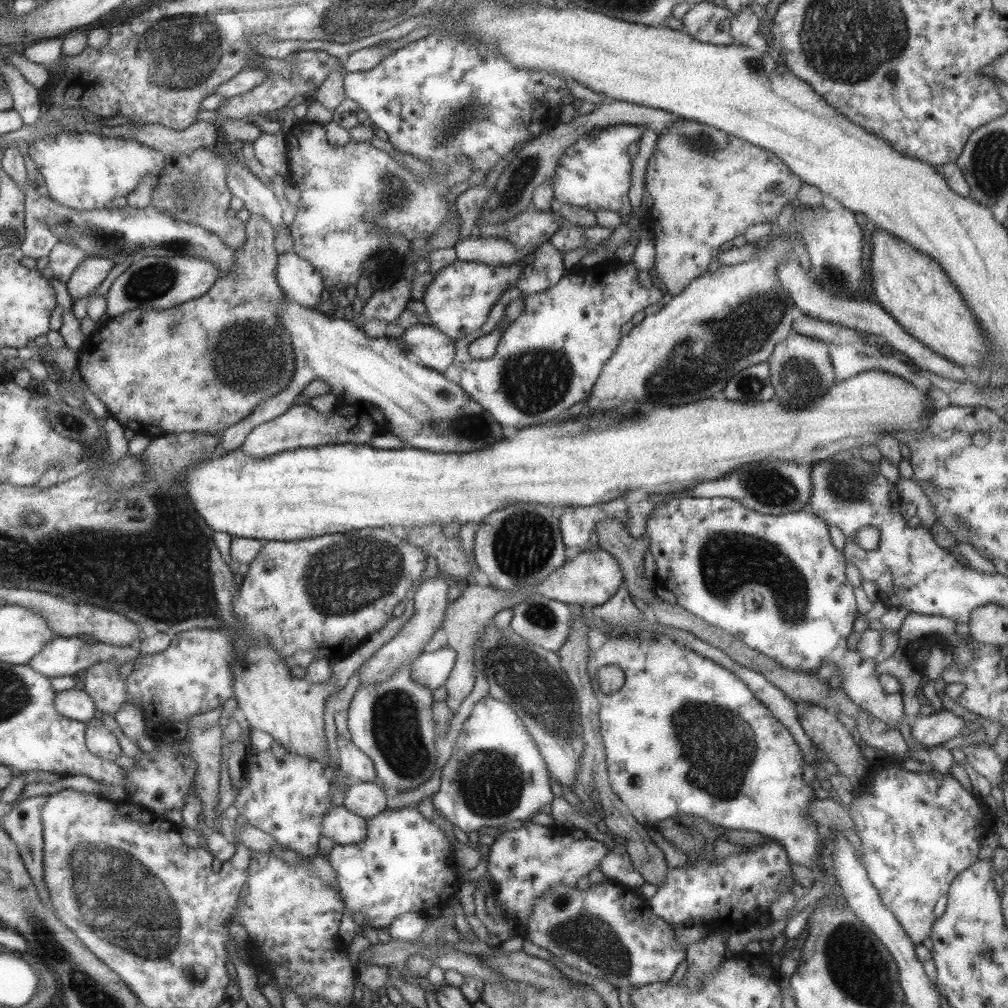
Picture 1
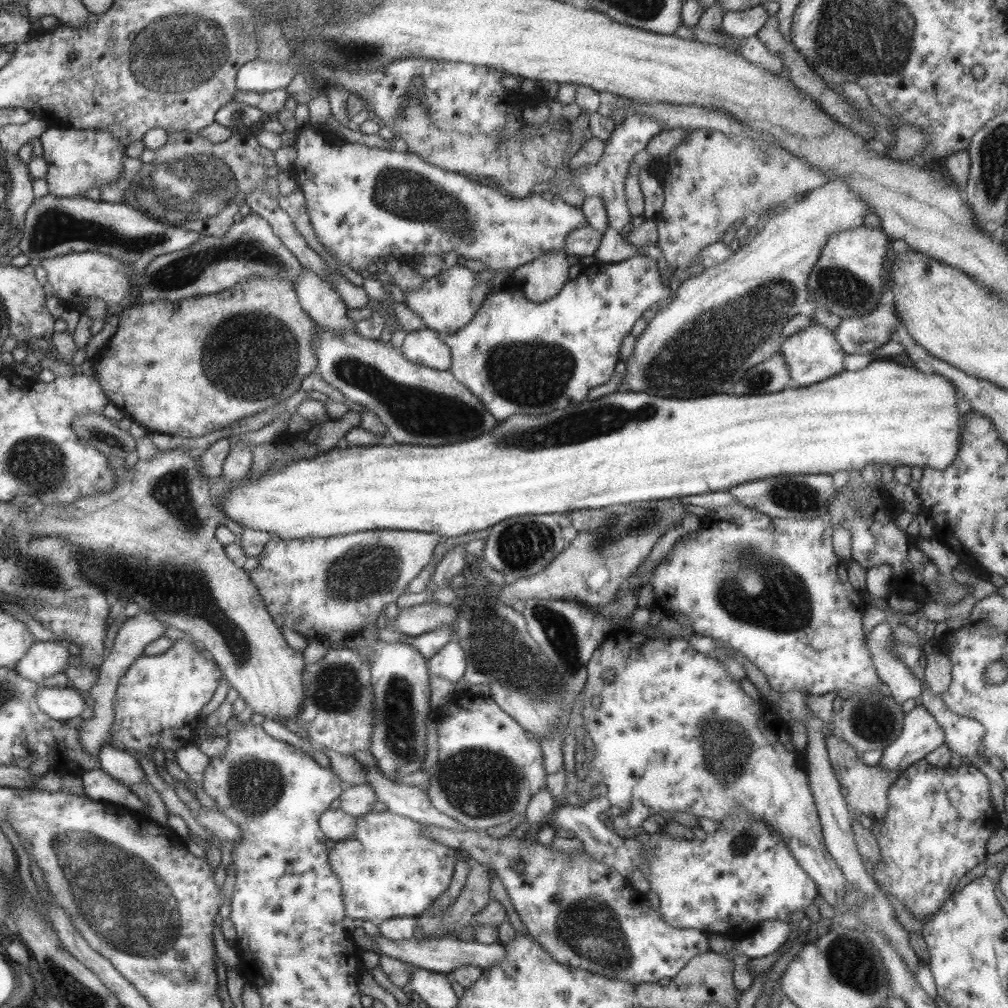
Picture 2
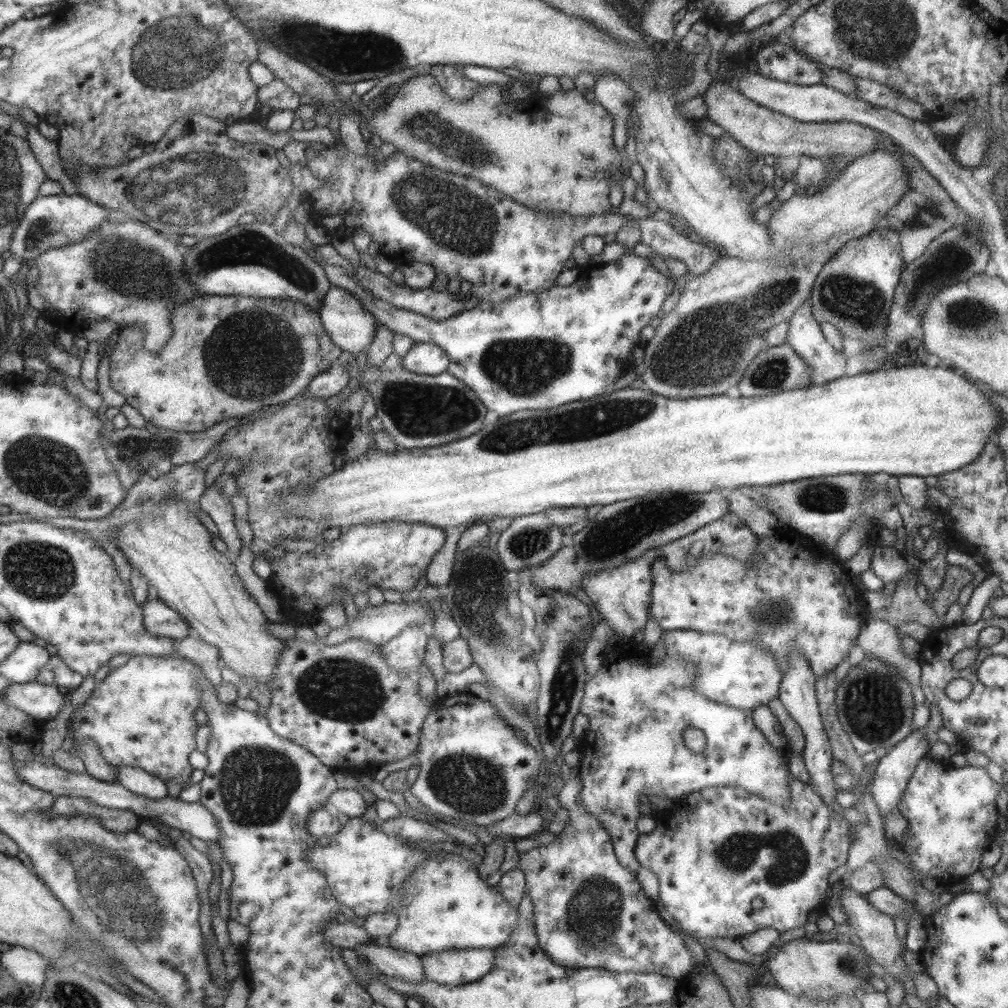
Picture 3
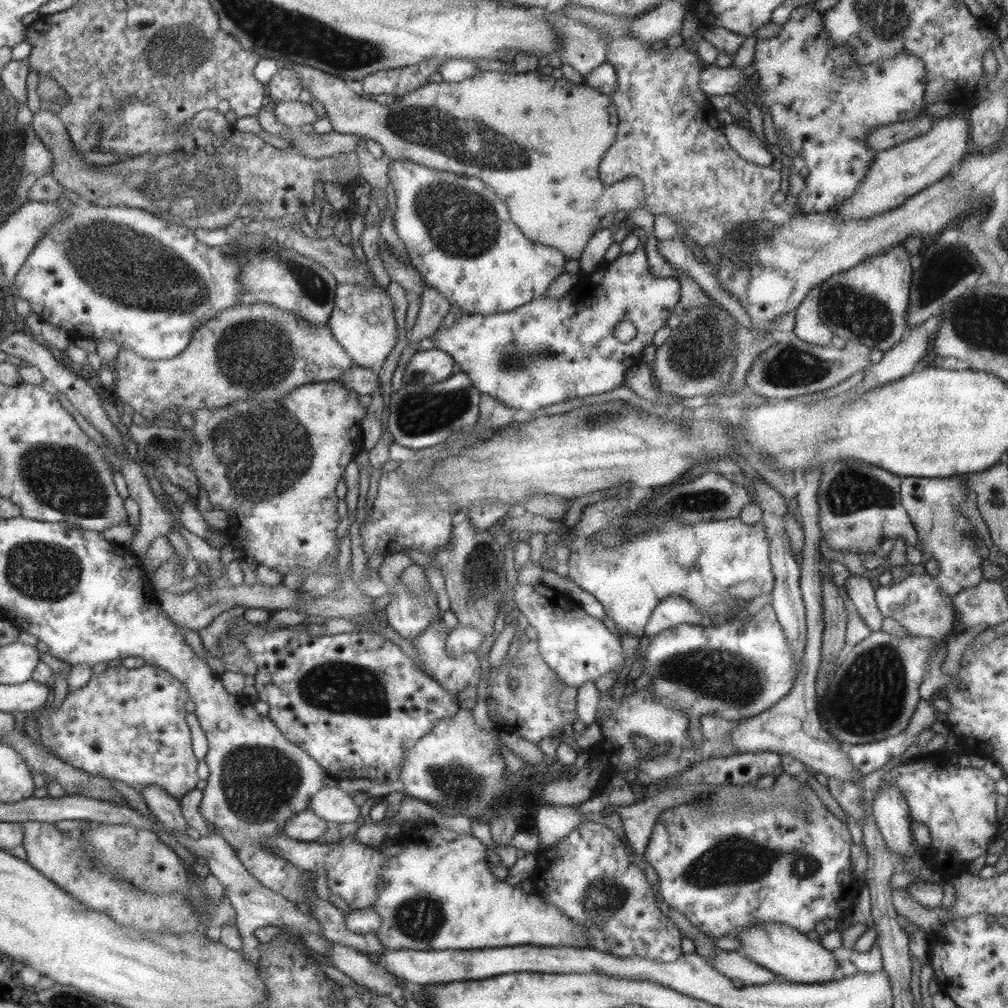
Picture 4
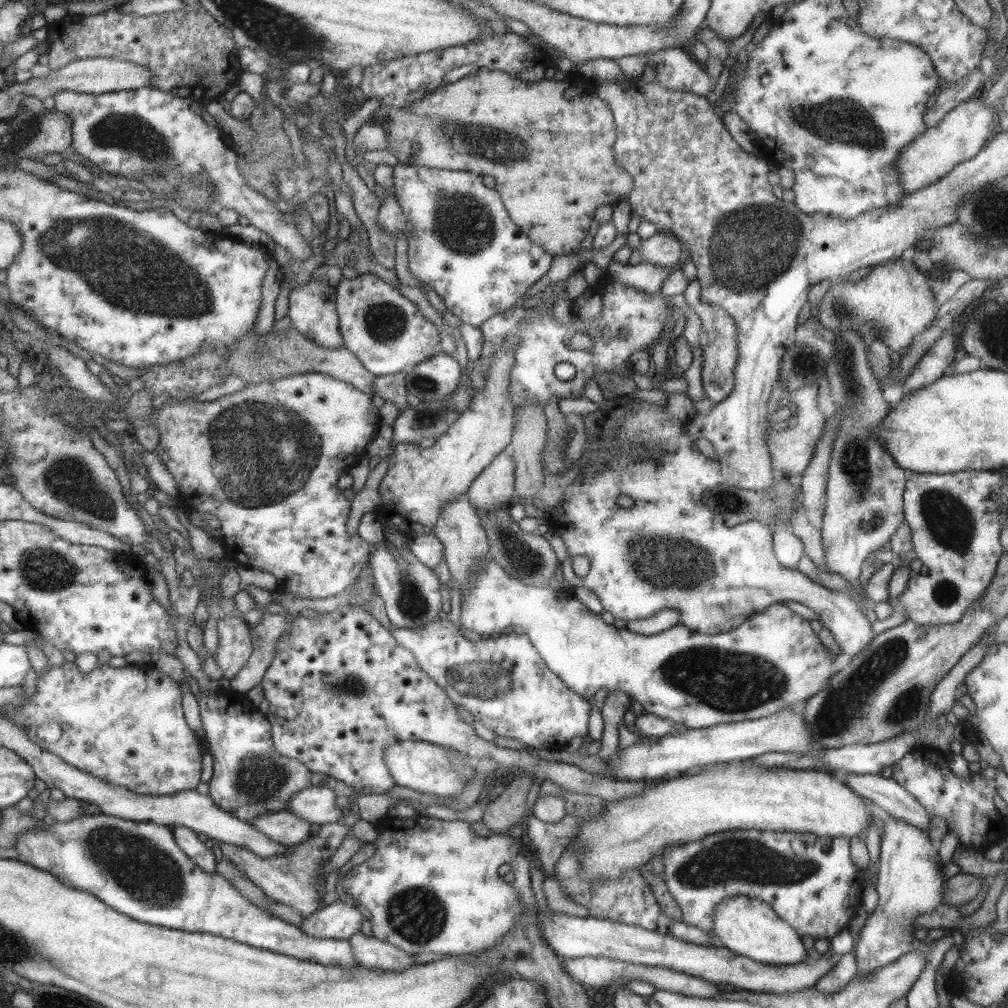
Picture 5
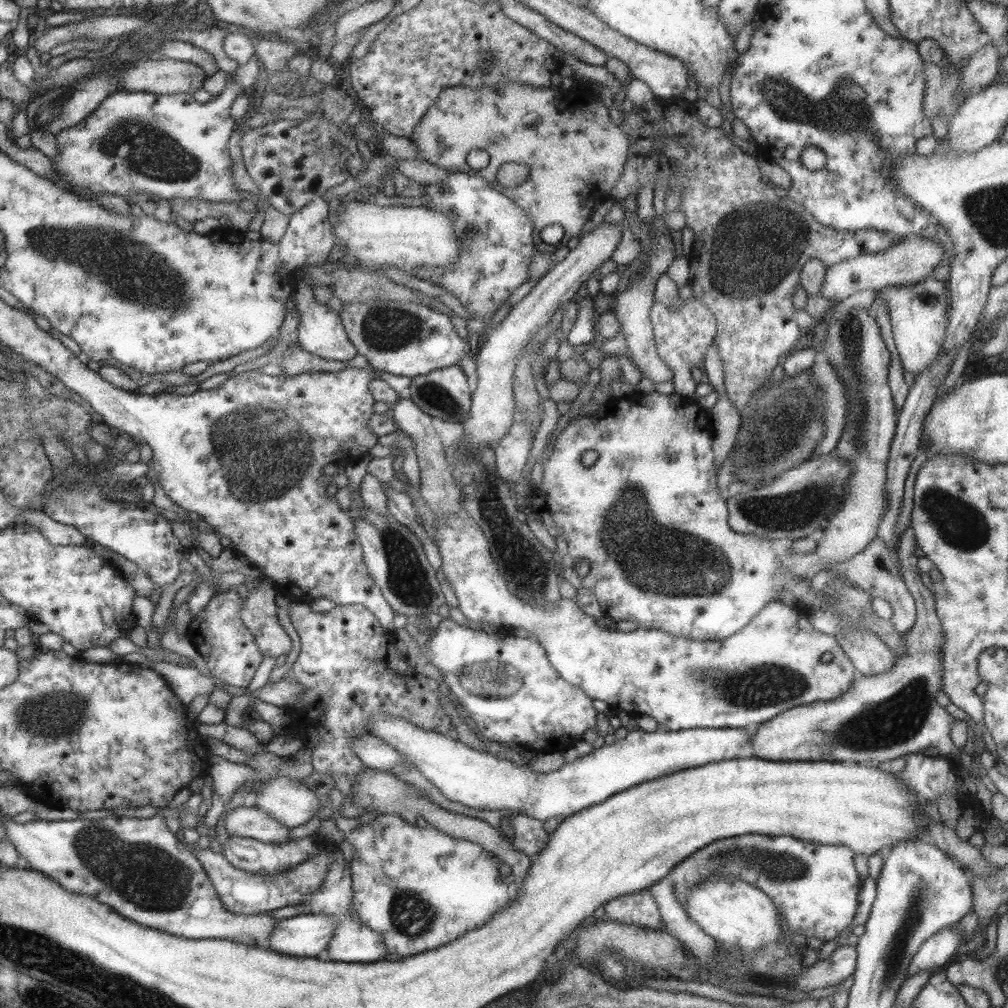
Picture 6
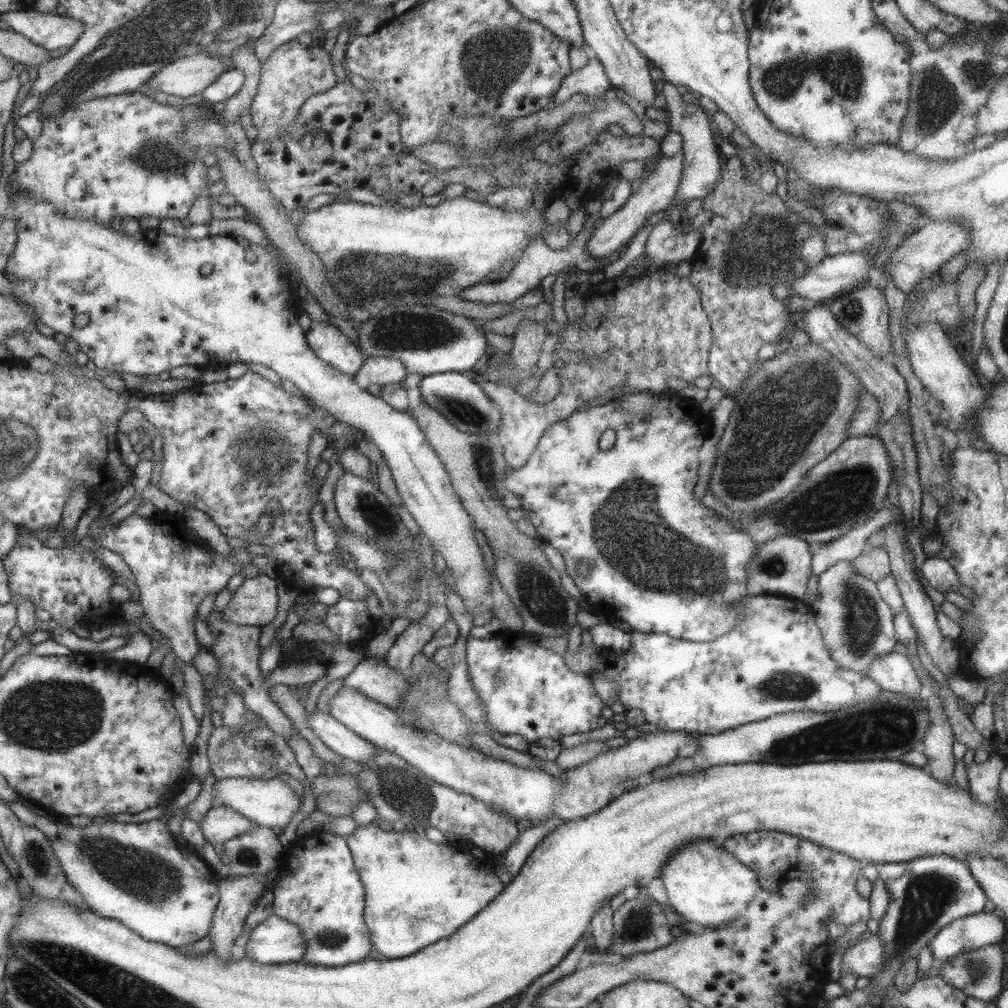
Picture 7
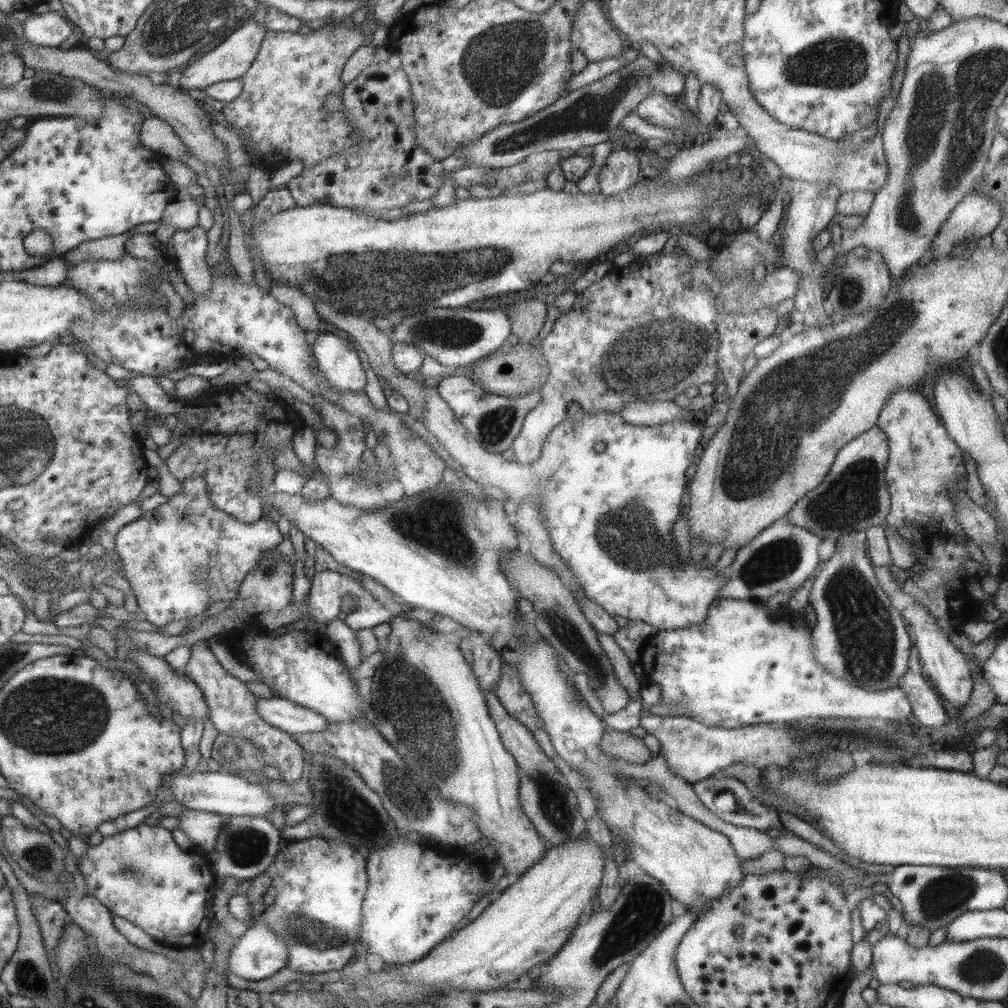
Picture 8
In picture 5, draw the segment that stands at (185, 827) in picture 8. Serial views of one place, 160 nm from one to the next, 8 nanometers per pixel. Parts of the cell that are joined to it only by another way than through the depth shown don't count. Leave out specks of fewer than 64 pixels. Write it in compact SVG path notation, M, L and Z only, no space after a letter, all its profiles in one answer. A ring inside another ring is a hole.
M287 810L256 816L250 825L268 836L273 842L288 847L293 847L312 835L311 823Z

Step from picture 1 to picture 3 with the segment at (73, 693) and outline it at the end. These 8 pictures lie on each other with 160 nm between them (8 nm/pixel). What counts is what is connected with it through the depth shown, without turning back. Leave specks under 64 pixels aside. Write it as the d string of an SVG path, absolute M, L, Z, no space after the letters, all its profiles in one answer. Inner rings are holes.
M31 681L23 684L11 683L7 690L4 690L4 701L23 711L30 718L40 722L47 722L49 719L57 717L64 703L64 694L59 692L57 685L41 684L40 682Z

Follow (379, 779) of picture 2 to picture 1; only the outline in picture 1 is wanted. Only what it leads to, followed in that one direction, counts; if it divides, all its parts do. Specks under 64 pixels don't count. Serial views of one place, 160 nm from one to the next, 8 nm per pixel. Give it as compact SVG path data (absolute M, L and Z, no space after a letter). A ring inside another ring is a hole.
M341 735L335 737L340 772L351 782L378 782L371 759L350 740Z

